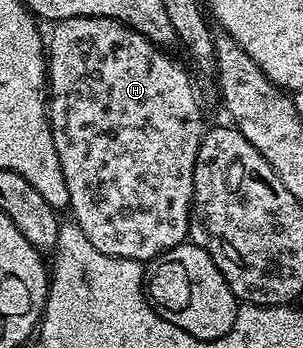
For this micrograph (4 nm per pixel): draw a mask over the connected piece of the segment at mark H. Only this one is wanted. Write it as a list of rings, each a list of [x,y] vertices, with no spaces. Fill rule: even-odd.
[[[69,18],[53,23],[51,30],[54,31],[48,34],[48,117],[52,140],[56,144],[56,156],[60,156],[60,168],[64,172],[64,184],[68,184],[69,213],[74,213],[71,214],[73,221],[78,223],[84,236],[92,240],[92,248],[108,256],[149,263],[151,258],[168,252],[168,248],[176,248],[187,241],[190,233],[196,152],[200,148],[204,133],[202,110],[198,107],[198,98],[194,95],[193,84],[190,83],[191,71],[185,65],[182,67],[176,59],[169,58],[166,55],[169,53],[163,47],[155,46],[147,38],[140,36],[140,32],[111,18]]]

